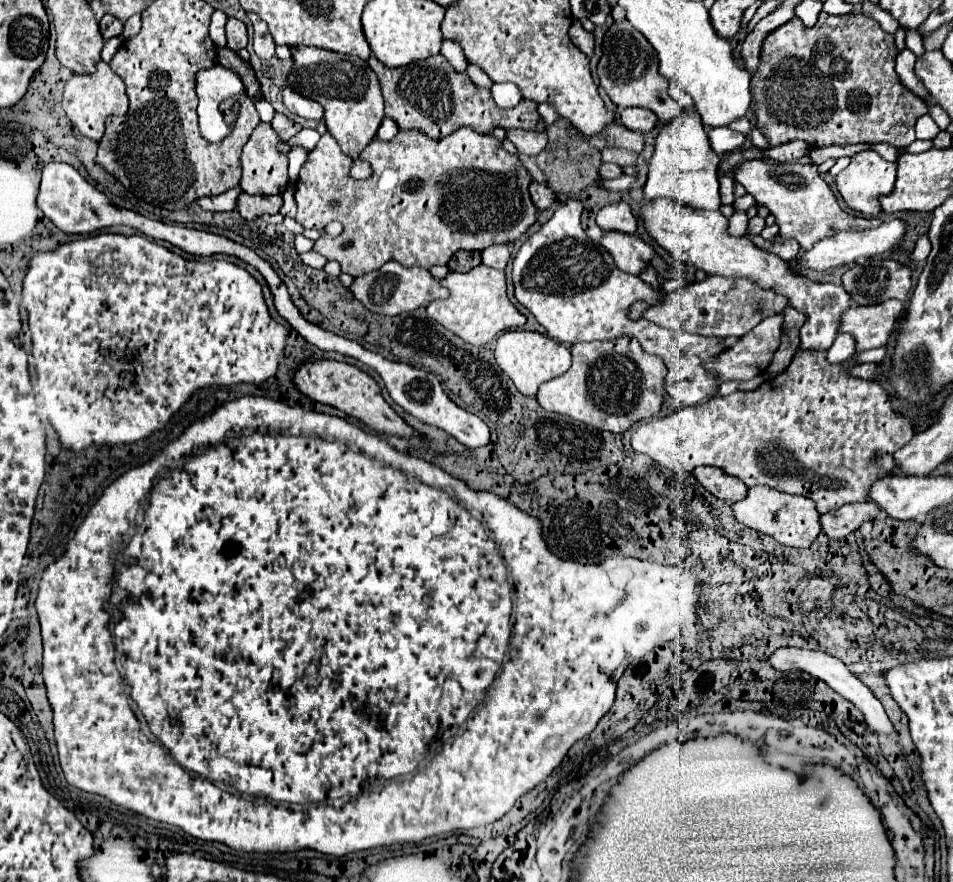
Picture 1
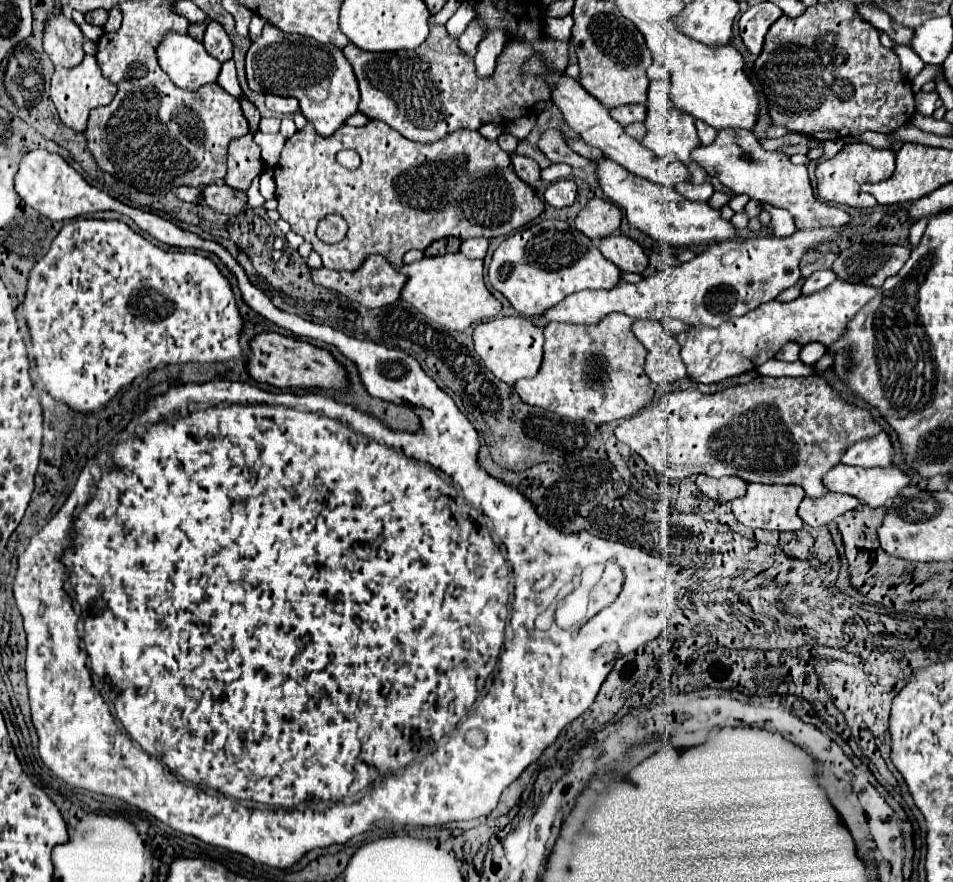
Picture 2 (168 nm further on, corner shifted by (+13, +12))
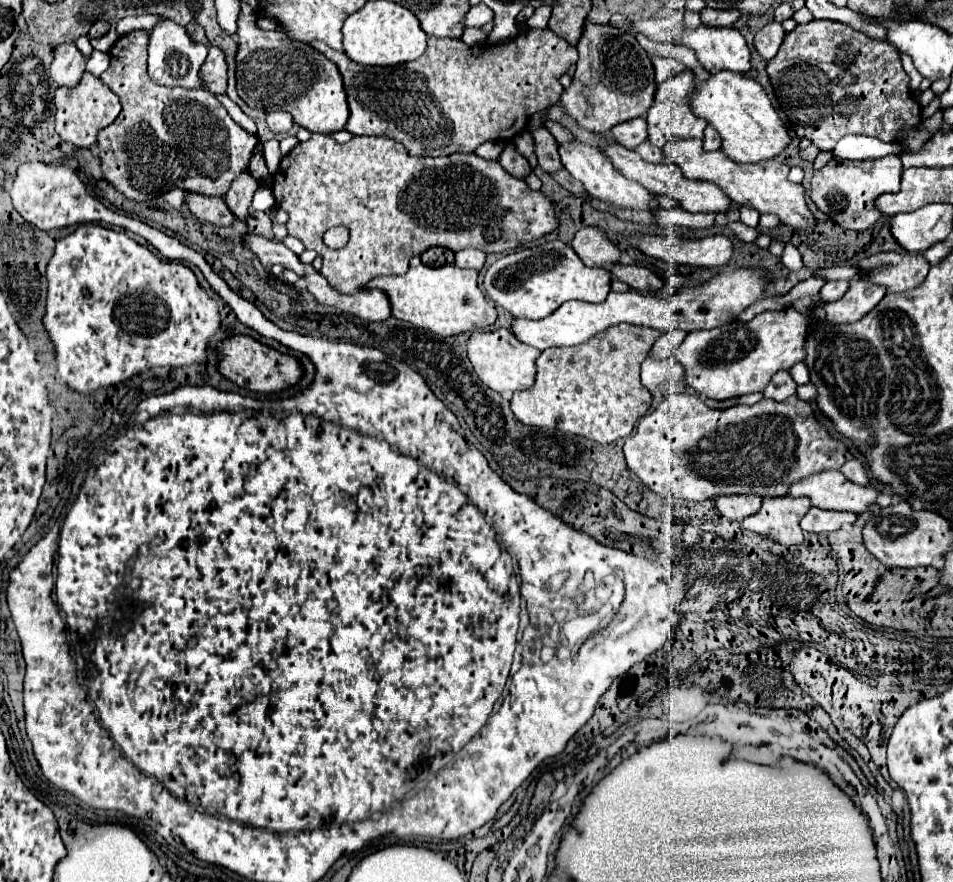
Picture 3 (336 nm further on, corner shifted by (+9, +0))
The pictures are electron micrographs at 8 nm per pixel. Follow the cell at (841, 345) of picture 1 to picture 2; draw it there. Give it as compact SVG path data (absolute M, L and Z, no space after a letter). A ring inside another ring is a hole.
M808 344L808 346L804 346L800 350L800 362L814 364L814 362L818 362L824 356L824 352L826 352L826 346L822 346L822 344Z

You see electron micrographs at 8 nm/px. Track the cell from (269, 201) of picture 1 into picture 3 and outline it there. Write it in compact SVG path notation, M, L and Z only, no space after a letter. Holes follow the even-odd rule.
M188 194L186 196L188 210L198 216L204 222L210 222L214 226L230 226L236 218L232 216L230 208L226 206L224 198L216 196L200 196L200 194Z

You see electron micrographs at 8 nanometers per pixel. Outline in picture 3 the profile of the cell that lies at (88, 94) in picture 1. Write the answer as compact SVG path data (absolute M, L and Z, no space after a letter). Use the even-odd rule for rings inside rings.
M90 72L82 74L82 80L74 88L58 88L54 94L54 106L56 106L56 132L64 142L72 142L76 146L90 148L96 144L96 134L100 128L112 124L116 116L120 114L120 98L102 84L100 78L96 78Z

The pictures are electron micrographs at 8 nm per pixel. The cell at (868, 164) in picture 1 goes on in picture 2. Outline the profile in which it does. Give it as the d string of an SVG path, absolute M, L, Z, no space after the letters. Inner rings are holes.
M848 142L834 158L816 164L816 192L824 202L852 208L870 208L876 204L874 196L862 194L860 186L866 182L888 180L894 172L896 154L888 148L874 148L862 142Z

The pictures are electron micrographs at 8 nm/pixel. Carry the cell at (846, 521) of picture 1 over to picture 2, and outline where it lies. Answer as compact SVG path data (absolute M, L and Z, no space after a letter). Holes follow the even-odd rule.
M828 492L828 496L824 494L822 498L808 498L806 496L798 508L798 516L808 526L824 526L856 506L858 506L858 500L854 496Z

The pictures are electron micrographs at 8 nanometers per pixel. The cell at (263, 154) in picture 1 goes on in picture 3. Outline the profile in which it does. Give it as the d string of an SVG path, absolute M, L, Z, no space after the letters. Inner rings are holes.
M250 170L240 172L238 180L232 182L224 200L226 200L228 208L232 210L232 214L236 218L246 218L248 216L248 208L250 208L250 202L252 202L252 196L254 196L256 190L258 190L258 182L250 174Z

